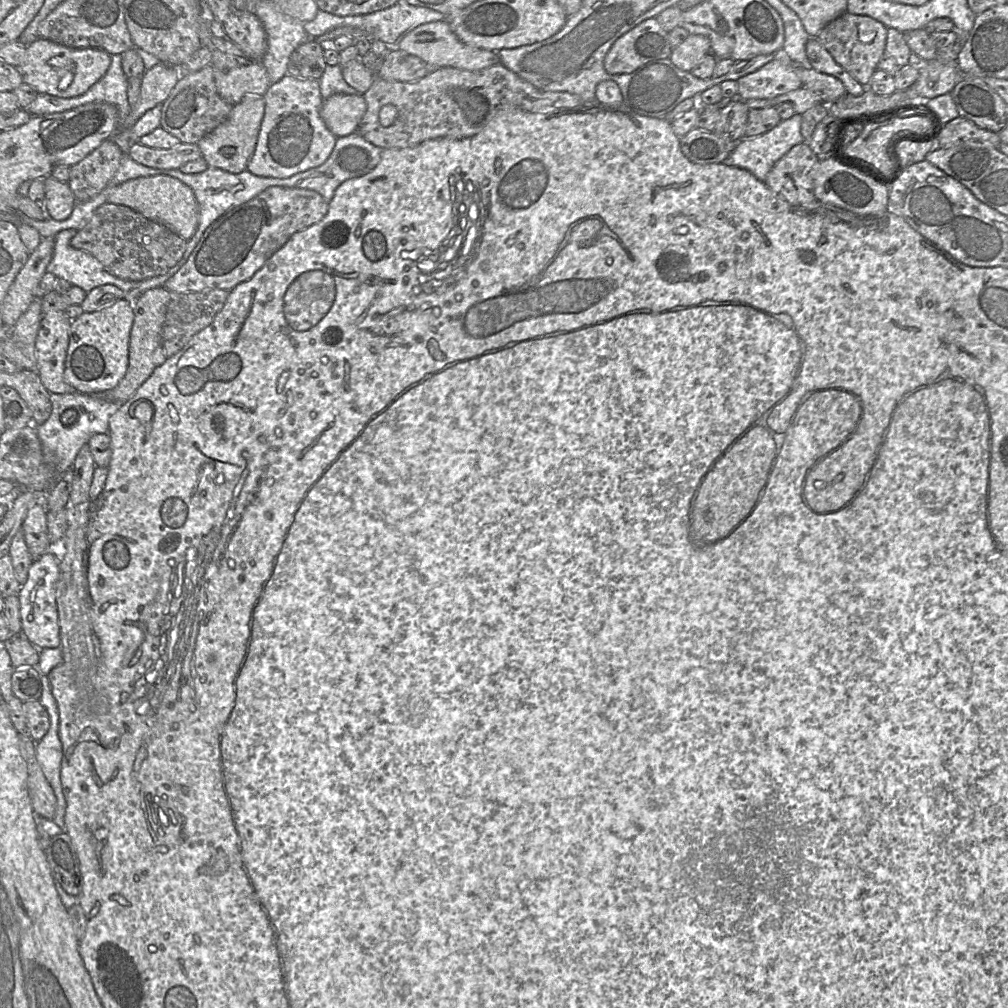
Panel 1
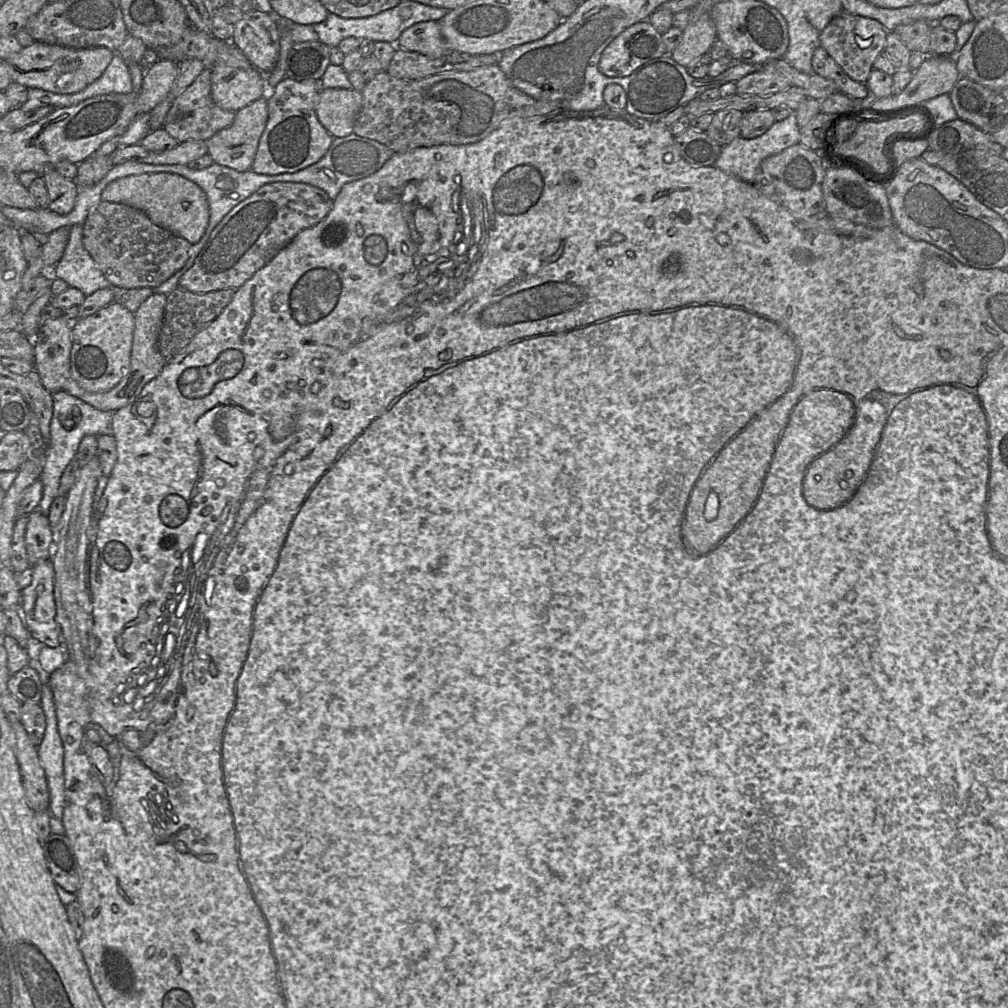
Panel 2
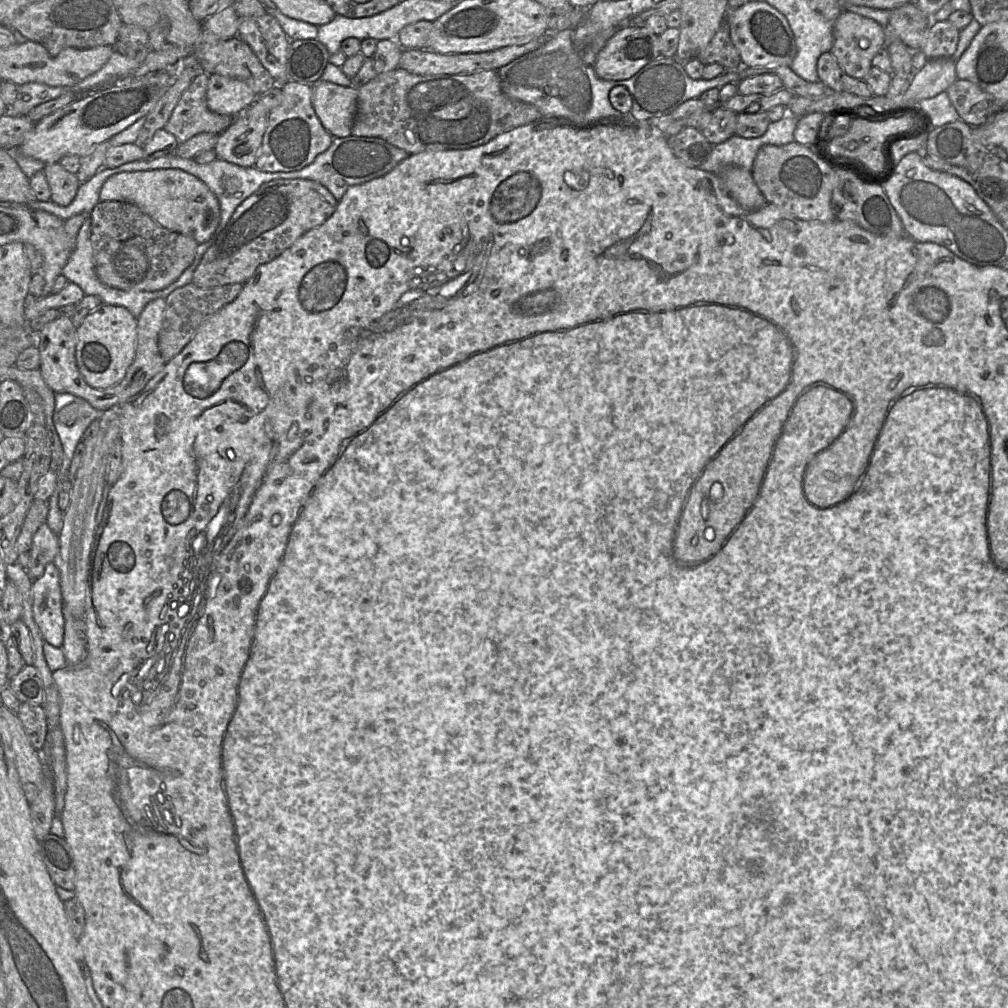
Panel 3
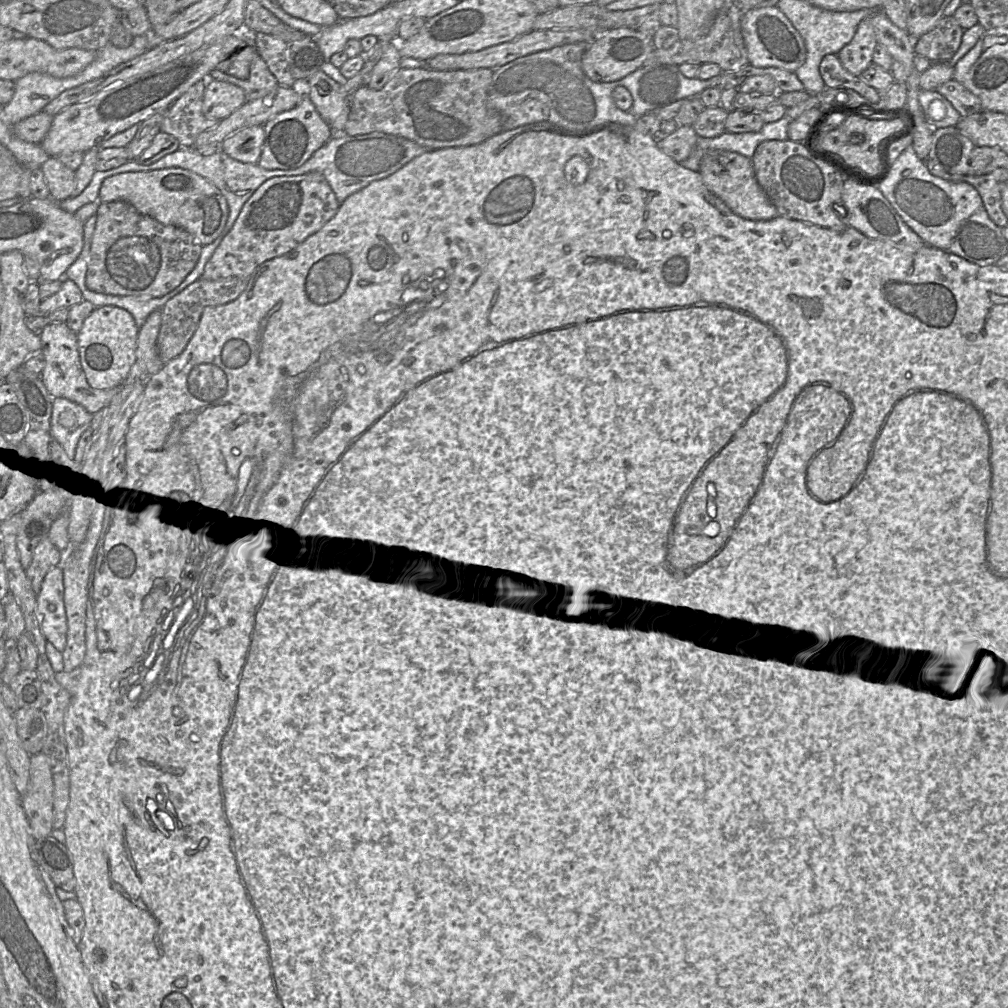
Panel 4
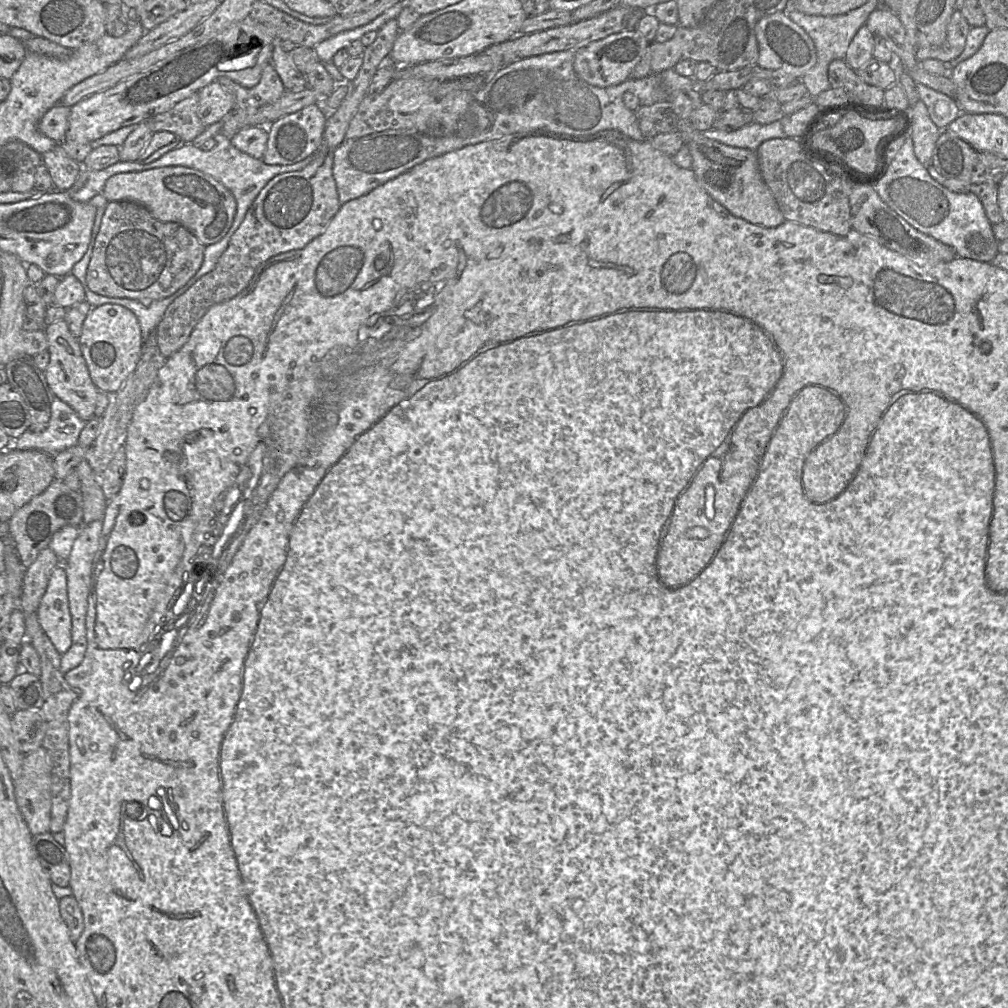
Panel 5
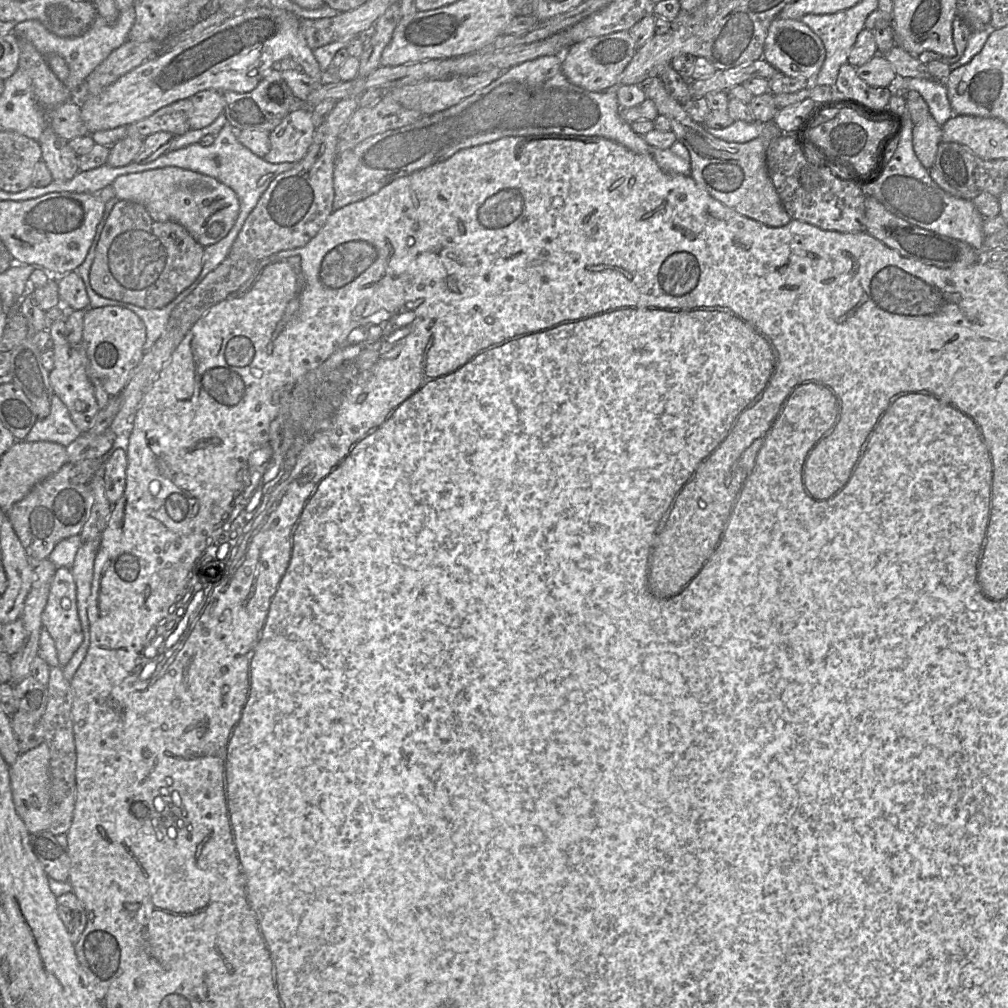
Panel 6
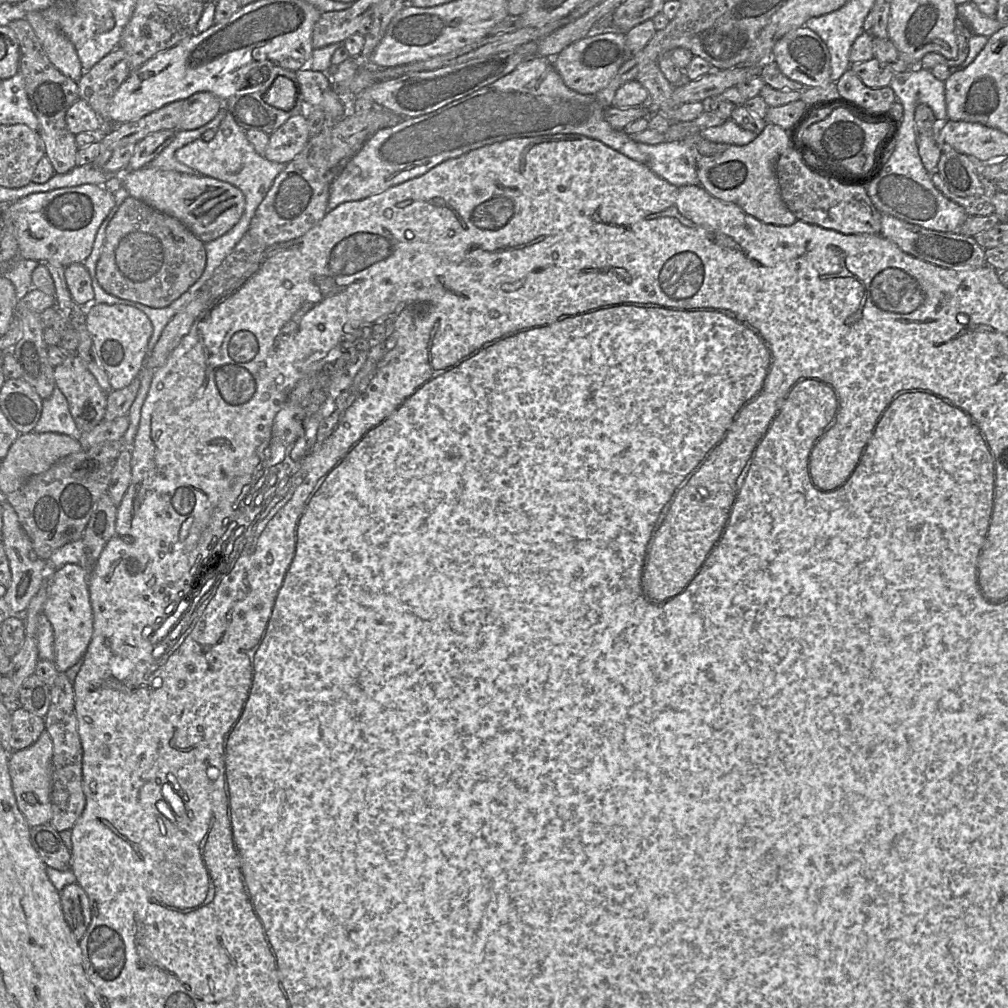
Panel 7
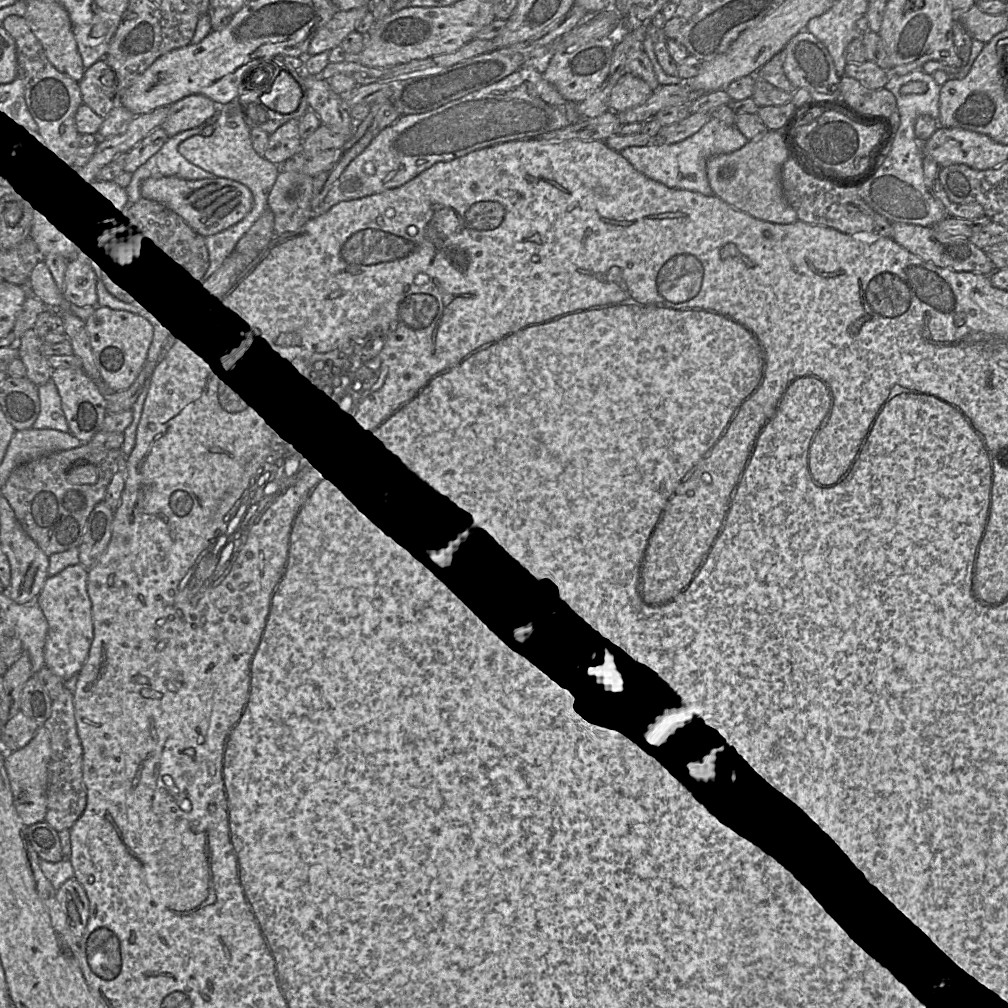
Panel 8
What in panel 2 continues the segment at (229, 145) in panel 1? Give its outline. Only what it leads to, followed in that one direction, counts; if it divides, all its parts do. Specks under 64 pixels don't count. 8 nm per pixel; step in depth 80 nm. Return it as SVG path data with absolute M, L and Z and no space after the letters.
M263 96L235 112L233 123L206 141L208 146L207 154L212 157L214 163L232 168L238 172L251 170L260 137L267 124L267 119L267 99Z

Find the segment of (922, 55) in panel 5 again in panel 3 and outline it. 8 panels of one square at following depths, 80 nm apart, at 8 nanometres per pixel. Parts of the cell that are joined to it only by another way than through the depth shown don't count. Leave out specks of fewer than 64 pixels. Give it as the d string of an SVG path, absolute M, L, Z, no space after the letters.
M948 19L932 22L923 39L920 51L928 58L952 57L957 49L960 30Z

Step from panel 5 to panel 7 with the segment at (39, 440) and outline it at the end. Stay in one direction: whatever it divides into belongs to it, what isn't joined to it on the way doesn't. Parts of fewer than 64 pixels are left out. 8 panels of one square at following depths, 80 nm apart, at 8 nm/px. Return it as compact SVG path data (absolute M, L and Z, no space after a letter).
M57 386L50 397L43 399L41 417L33 431L57 432L78 439L81 431L71 414L65 395Z

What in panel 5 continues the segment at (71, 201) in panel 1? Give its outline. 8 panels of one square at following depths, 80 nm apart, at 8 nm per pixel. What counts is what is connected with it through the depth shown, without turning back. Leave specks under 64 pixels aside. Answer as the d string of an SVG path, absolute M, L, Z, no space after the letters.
M57 143L49 152L42 155L42 163L47 167L53 188L59 191L69 191L82 170L83 166L71 159Z

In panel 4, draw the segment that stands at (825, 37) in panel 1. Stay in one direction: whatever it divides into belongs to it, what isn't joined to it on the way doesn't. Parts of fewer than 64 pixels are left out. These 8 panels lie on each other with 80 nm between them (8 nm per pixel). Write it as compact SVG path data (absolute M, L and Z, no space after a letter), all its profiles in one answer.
M870 19L862 20L853 39L838 53L843 67L855 76L860 76L872 63L877 39Z

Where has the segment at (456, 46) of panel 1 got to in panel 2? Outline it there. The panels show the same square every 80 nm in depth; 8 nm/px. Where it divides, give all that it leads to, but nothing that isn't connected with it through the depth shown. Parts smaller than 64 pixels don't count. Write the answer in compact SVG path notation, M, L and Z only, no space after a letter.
M440 21L414 24L401 33L396 46L431 58L447 57L452 53L442 36Z

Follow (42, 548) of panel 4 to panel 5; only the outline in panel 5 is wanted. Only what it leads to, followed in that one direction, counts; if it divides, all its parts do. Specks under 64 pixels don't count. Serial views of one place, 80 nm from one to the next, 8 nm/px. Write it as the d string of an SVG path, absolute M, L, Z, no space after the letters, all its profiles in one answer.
M50 547L43 549L35 562L26 569L19 608L24 614L37 613L53 570L60 559Z

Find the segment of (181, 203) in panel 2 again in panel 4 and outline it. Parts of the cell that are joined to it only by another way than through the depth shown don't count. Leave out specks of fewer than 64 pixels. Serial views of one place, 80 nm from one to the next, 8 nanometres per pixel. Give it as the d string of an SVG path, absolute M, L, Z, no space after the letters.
M175 167L108 177L101 185L99 201L128 202L163 225L189 232L202 246L212 243L222 233L229 215L227 200L214 184L190 170Z

